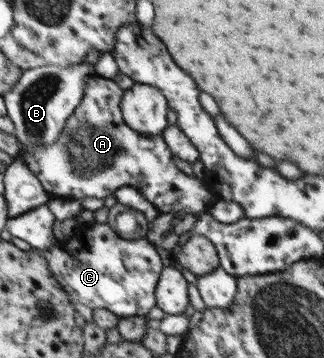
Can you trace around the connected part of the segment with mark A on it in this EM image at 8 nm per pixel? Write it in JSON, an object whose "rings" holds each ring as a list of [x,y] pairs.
{"rings":[[[96,74],[85,84],[82,101],[74,113],[66,121],[65,128],[52,146],[36,147],[22,153],[24,162],[42,183],[49,198],[64,197],[82,202],[84,198],[106,198],[113,196],[117,188],[131,186],[142,193],[160,213],[195,212],[202,213],[213,201],[212,192],[197,177],[185,174],[172,160],[173,152],[168,148],[162,135],[148,136],[132,130],[126,123],[121,112],[121,100],[124,91],[113,79]]]}

